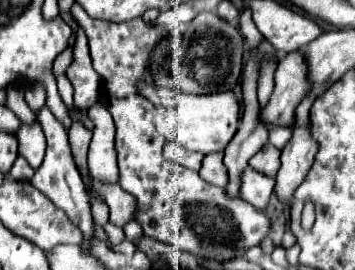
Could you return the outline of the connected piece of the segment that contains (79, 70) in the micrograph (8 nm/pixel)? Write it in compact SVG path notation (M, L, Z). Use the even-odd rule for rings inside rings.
M82 27L76 31L74 57L68 67L68 79L74 87L74 103L80 109L88 109L98 101L98 75L94 75L88 53L88 39Z

